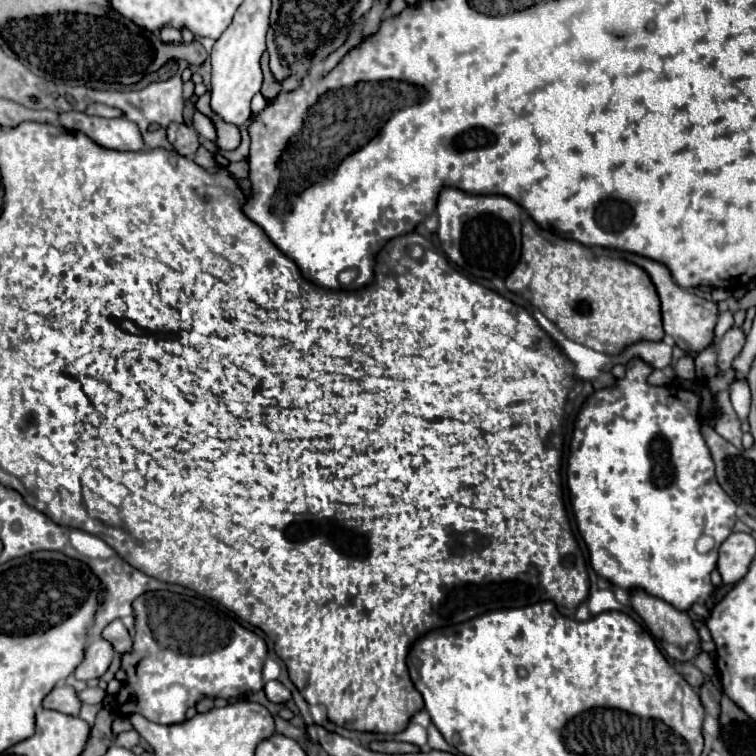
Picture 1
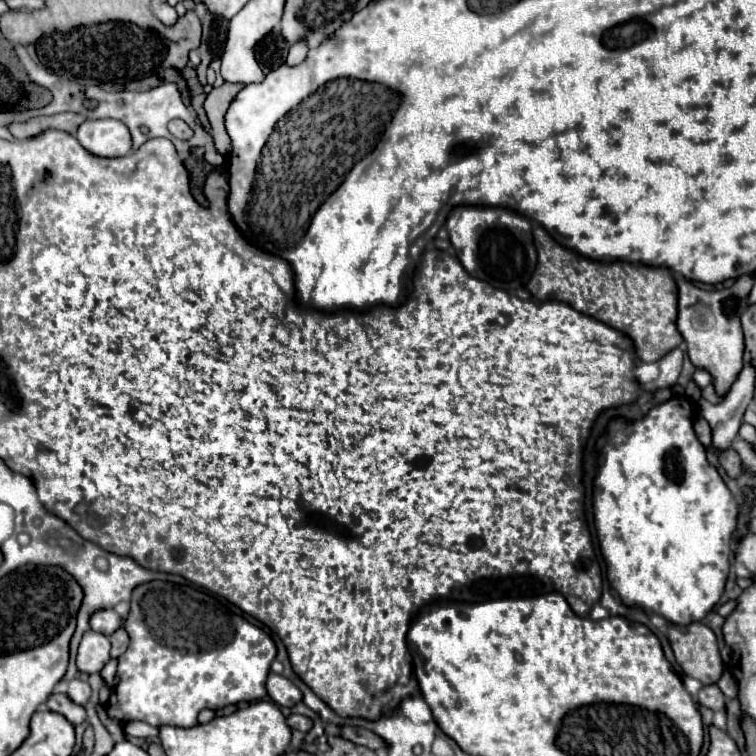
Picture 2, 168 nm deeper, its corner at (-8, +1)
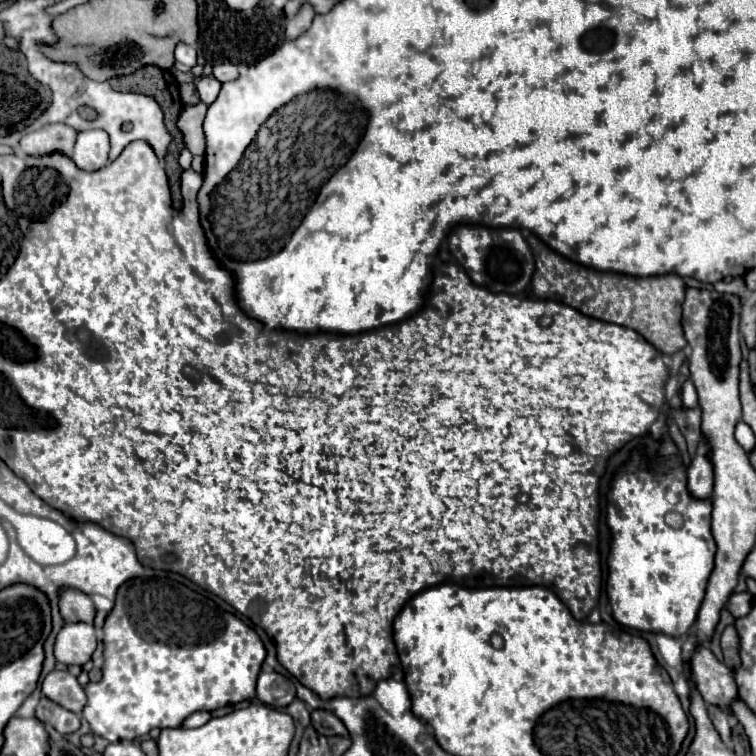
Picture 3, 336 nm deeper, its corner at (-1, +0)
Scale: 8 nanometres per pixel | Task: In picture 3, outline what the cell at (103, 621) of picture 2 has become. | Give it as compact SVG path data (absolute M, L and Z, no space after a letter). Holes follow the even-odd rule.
M60 588L58 592L58 606L64 622L88 622L94 620L94 606L92 600L74 588Z

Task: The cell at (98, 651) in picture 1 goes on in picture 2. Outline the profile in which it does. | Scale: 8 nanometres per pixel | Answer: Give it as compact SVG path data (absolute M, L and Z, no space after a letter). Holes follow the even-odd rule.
M95 631L85 633L79 645L79 653L77 653L77 669L87 675L99 673L111 659L109 651L111 651L109 637Z

